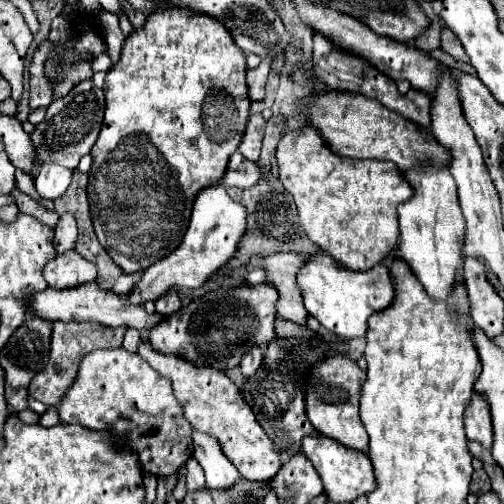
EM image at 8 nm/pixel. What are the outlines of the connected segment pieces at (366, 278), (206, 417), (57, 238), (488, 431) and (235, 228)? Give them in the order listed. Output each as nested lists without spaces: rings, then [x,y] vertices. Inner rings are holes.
[[[323,252],[309,256],[309,260],[297,270],[297,288],[301,290],[307,312],[341,338],[363,336],[367,332],[367,318],[373,312],[387,308],[393,300],[393,282],[383,262],[367,272],[349,272],[335,266],[333,258]]]
[[[141,340],[137,346],[137,354],[143,356],[161,376],[171,380],[173,394],[183,406],[183,416],[191,424],[193,430],[205,432],[217,438],[223,454],[229,462],[239,470],[239,474],[247,480],[271,480],[283,466],[281,454],[273,448],[273,442],[265,434],[265,430],[255,420],[253,410],[243,400],[239,388],[225,376],[225,372],[217,368],[199,368],[185,358],[175,354],[161,354],[153,350],[149,340]]]
[[[63,214],[59,216],[59,222],[55,226],[55,236],[53,236],[53,246],[59,254],[71,250],[75,246],[77,240],[77,224],[75,224],[75,216],[73,214]]]
[[[473,392],[471,402],[465,410],[465,432],[469,440],[477,440],[485,448],[491,448],[493,444],[493,426],[491,426],[491,412],[489,402]]]
[[[223,184],[203,188],[195,198],[191,222],[183,236],[183,242],[175,252],[171,252],[167,258],[155,262],[143,272],[141,282],[129,294],[129,302],[143,304],[147,300],[155,300],[175,286],[199,288],[209,278],[209,274],[219,270],[235,254],[235,248],[245,232],[245,218],[247,218],[245,206],[233,202]]]

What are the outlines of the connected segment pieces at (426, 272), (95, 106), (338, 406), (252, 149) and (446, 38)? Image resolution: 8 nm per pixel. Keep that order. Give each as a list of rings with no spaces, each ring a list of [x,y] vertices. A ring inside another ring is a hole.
[[[417,168],[417,172],[405,172],[405,178],[415,194],[397,208],[401,230],[399,250],[429,296],[443,300],[455,284],[455,270],[463,258],[465,222],[457,204],[457,186],[451,172],[445,168]]]
[[[91,80],[77,84],[67,96],[55,100],[45,114],[45,120],[35,128],[31,140],[35,144],[37,162],[57,162],[69,170],[77,168],[79,160],[91,152],[103,124],[103,108],[105,98],[103,90],[95,88]]]
[[[331,356],[325,362],[317,364],[311,370],[311,380],[307,382],[307,416],[315,430],[327,438],[337,440],[339,444],[345,444],[351,450],[369,450],[367,432],[359,420],[359,396],[361,388],[367,380],[367,374],[357,366],[357,362],[345,358],[345,356]]]
[[[253,114],[253,116],[249,118],[249,122],[247,122],[243,140],[241,140],[241,144],[239,144],[239,152],[241,152],[247,160],[253,160],[253,162],[259,160],[259,150],[261,150],[263,134],[265,134],[265,120],[263,120],[261,114]]]
[[[443,28],[443,32],[441,32],[441,50],[447,52],[449,56],[453,56],[453,58],[459,60],[459,62],[469,62],[465,50],[461,48],[461,42],[459,42],[459,40],[453,36],[453,32],[449,32],[447,28]]]

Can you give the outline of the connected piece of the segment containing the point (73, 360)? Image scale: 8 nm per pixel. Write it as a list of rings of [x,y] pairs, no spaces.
[[[53,322],[53,338],[51,338],[51,358],[45,370],[41,370],[29,384],[29,394],[43,402],[45,406],[55,406],[61,400],[65,388],[73,384],[73,376],[77,372],[77,364],[81,356],[95,352],[99,348],[119,348],[123,342],[125,328],[105,328],[101,324],[75,324],[75,322]]]

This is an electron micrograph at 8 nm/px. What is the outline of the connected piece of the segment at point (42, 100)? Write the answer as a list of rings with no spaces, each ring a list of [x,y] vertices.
[[[45,42],[33,56],[33,62],[31,62],[31,110],[33,108],[39,108],[39,106],[49,106],[51,104],[51,84],[45,80],[43,76],[43,62],[49,54],[53,46],[49,42]]]

